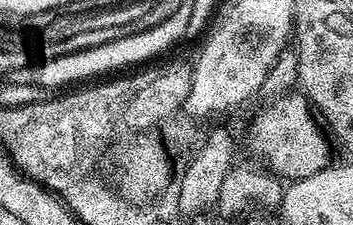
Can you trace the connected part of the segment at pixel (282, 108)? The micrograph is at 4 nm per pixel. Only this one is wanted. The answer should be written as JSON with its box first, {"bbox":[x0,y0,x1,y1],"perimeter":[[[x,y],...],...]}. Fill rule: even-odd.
{"bbox":[250,93,331,181],"perimeter":[[[287,93],[262,105],[250,123],[250,151],[261,166],[283,181],[312,177],[331,162],[330,147],[310,119],[311,106],[302,93]]]}

